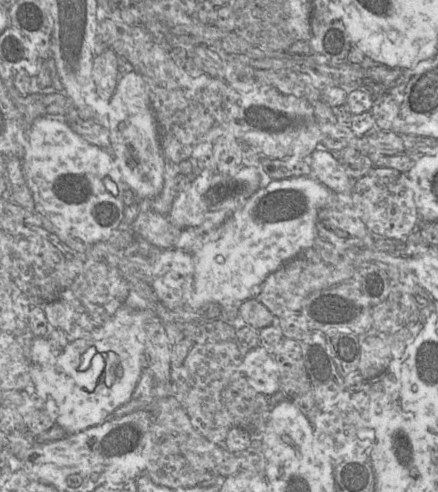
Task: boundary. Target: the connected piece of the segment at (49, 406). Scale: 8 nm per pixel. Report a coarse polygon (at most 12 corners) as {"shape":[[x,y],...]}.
{"shape":[[22,391],[17,407],[26,430],[37,436],[56,424],[53,399]]}

